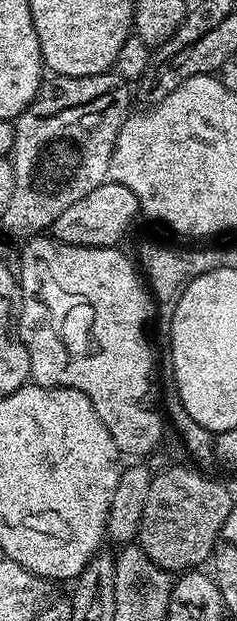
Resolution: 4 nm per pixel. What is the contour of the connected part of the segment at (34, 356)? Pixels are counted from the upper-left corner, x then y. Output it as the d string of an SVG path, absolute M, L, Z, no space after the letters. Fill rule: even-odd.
M39 235L36 237L29 238L25 242L26 245L22 249L22 273L20 269L20 308L16 313L16 328L18 330L18 338L22 340L24 343L24 347L28 351L28 359L30 360L30 381L35 385L43 385L44 387L48 387L49 389L75 389L76 391L80 391L84 395L88 395L88 399L92 403L92 407L96 407L96 415L100 415L100 419L104 423L104 427L108 427L108 435L112 435L112 439L116 443L116 447L118 448L119 454L126 455L126 453L131 453L132 458L134 459L142 459L145 453L150 453L154 448L157 447L158 444L162 441L162 421L164 425L164 417L161 412L158 413L154 410L154 401L150 398L150 380L154 381L156 377L156 353L152 348L150 350L150 343L152 347L152 341L146 338L146 320L151 320L152 317L152 298L148 292L148 286L144 280L143 274L140 272L139 266L135 264L133 260L130 261L125 257L124 254L121 253L121 248L111 247L108 249L93 249L92 247L80 247L79 245L66 245L62 241L55 241L53 236L50 235Z

